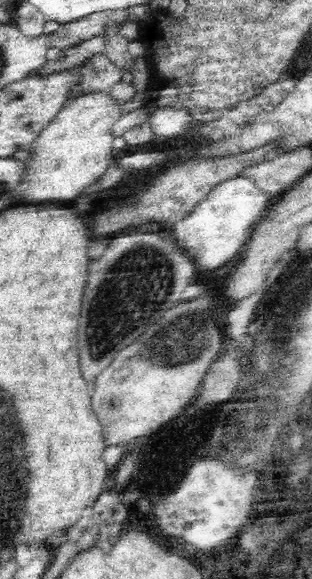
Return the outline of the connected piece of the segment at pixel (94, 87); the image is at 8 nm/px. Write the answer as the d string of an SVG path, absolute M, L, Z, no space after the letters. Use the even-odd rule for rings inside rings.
M94 56L85 62L87 71L81 72L77 88L82 93L108 93L112 86L121 80L122 72L107 56Z

